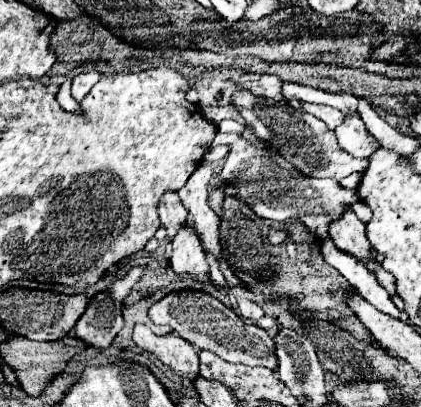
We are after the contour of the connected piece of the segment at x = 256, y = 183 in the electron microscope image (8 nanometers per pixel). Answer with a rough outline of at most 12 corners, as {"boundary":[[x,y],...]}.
{"boundary":[[239,137],[219,179],[257,217],[319,239],[359,201]]}

